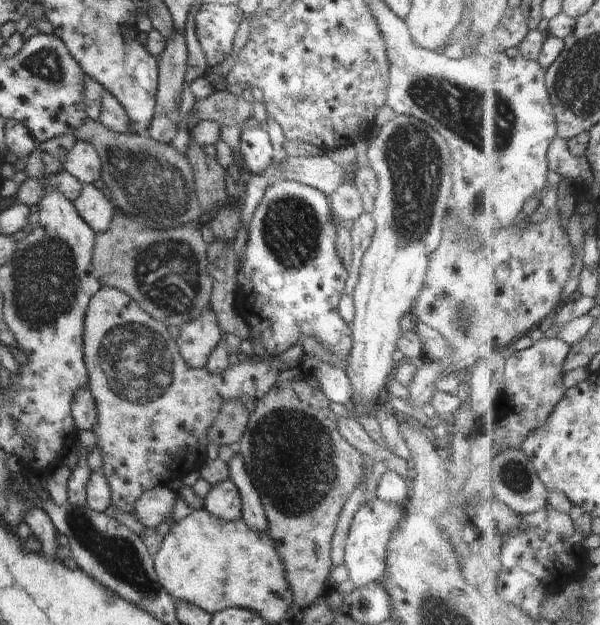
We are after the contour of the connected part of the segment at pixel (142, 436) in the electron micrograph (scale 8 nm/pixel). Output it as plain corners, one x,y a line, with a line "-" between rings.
102,286
98,292
94,293
94,296
91,296
90,302
88,303
83,326
83,358
88,373
88,390
90,390
94,397
98,414
98,420
96,420
96,426
94,426
93,432
96,436
95,444
98,446
98,450
100,450
100,456
102,456
101,472
104,474
104,478
106,478
111,492
111,505
116,510
127,513
134,512
136,500
144,492
150,490
150,488
158,485
167,485
169,482
174,482
174,480
182,481
190,472
198,472
202,468
203,463
208,459
206,448
208,448
208,444
211,442
208,432
210,432
210,428
212,428
212,424
214,424
214,420
218,416
220,406
224,402
232,400
232,398
240,399
241,396
248,396
248,398
254,400
262,400
262,397
265,397
277,384
276,380
278,380
278,375
281,372
279,357
272,358
272,360
257,357
241,357
238,364
228,365
228,368
222,374
210,374
210,372
206,372
204,369
188,368
186,362
180,356
177,342
170,337
167,327
154,320
149,314
146,314
138,306
138,302
134,302
126,292
110,286

